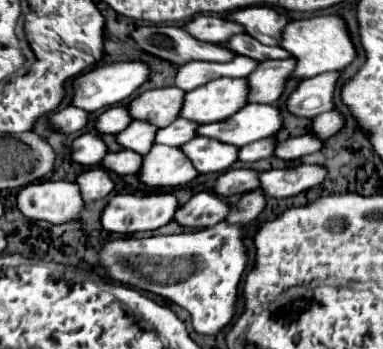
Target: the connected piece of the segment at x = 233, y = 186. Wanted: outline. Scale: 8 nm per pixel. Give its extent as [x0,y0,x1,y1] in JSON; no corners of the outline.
[214,169,260,197]

